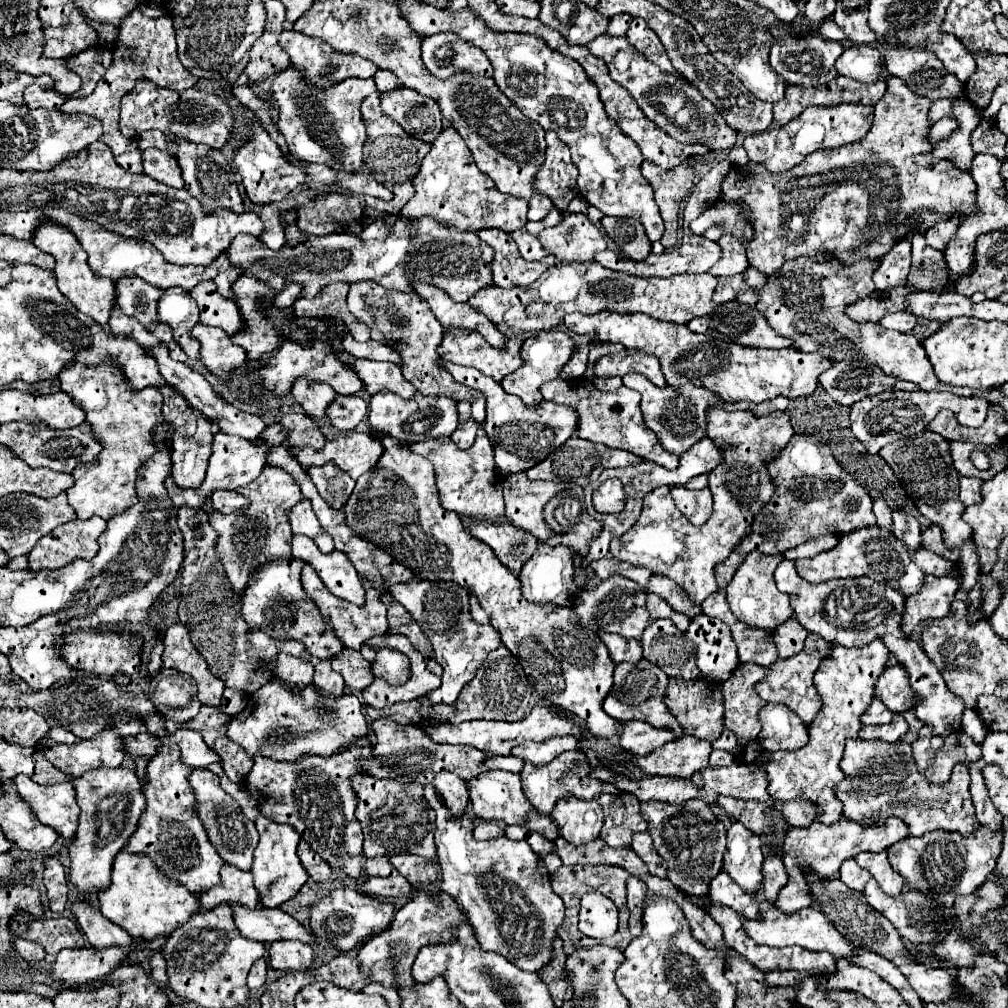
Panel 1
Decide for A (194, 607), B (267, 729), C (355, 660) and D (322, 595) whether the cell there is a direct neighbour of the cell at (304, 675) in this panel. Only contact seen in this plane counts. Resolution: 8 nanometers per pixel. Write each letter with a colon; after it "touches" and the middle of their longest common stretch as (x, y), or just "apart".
A: touches (299, 658)
B: touches (292, 686)
C: apart
D: apart

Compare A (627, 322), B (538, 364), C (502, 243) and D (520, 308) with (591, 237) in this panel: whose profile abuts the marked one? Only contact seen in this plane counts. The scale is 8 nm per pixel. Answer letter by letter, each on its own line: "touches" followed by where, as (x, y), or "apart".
A: apart
B: apart
C: touches (552, 255)
D: touches (575, 261)

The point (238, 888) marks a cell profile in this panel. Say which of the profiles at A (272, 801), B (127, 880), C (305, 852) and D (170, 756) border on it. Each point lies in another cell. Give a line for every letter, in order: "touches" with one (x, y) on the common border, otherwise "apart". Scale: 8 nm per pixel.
A: apart
B: touches (199, 902)
C: apart
D: touches (220, 879)

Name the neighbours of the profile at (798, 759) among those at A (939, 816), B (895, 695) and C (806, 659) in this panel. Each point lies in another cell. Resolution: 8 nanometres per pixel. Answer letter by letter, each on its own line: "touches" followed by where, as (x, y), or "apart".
A: touches (844, 774)
B: touches (876, 680)
C: touches (814, 686)

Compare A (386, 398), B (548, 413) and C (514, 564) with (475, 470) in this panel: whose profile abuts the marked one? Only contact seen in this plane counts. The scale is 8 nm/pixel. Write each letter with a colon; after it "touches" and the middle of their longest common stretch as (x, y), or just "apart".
A: touches (426, 439)
B: touches (493, 452)
C: touches (491, 521)

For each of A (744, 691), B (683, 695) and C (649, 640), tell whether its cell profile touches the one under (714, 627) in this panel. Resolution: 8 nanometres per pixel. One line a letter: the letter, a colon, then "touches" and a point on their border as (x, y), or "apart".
A: touches (730, 674)
B: touches (711, 679)
C: touches (695, 652)

